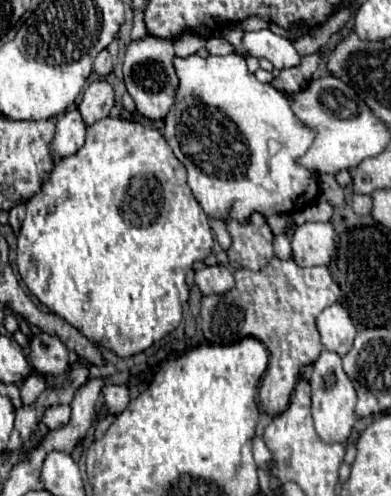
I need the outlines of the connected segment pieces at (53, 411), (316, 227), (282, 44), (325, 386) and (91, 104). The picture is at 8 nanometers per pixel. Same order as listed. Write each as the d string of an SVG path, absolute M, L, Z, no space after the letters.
M52 405L44 411L44 417L42 417L42 423L48 429L64 427L68 421L70 421L70 407L68 405Z
M304 223L298 225L292 235L292 259L300 267L328 265L336 251L334 227L326 223Z
M270 29L244 33L242 43L240 47L235 47L235 52L239 55L252 55L258 59L266 57L276 69L294 67L300 63L300 55L296 53L292 41L272 33Z
M322 349L320 357L312 365L312 375L310 375L310 385L312 385L312 417L314 417L314 427L316 433L324 441L348 441L348 435L354 427L356 415L356 389L352 387L352 381L342 369L342 359L340 355Z
M102 79L102 81L92 81L88 85L78 109L80 109L86 125L92 125L98 119L108 117L112 105L114 105L114 89L108 81Z

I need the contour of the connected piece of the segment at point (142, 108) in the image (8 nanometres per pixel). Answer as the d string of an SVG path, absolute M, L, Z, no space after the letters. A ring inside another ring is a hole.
M148 35L146 39L132 41L126 49L124 57L124 83L132 99L136 101L136 109L148 119L164 119L174 105L174 95L178 87L178 77L172 65L174 47L172 41Z

